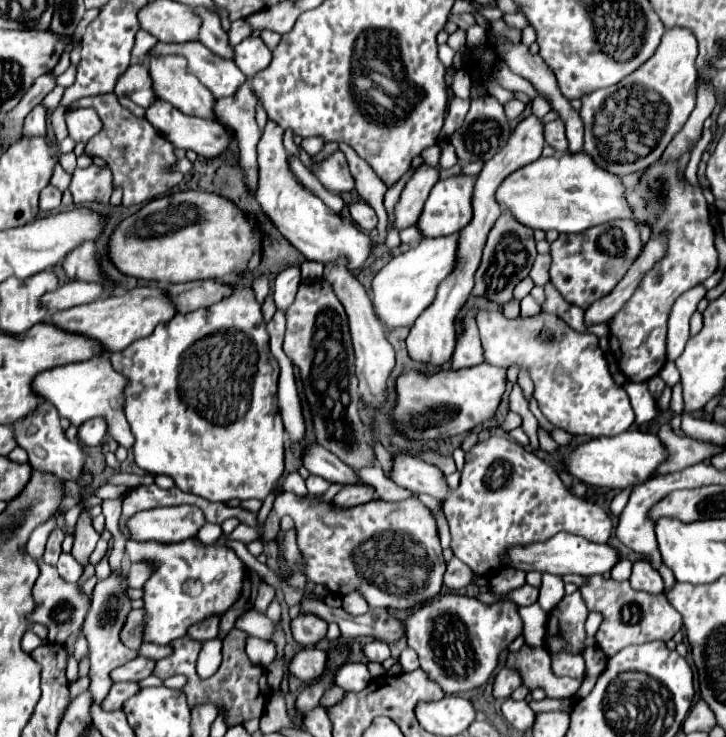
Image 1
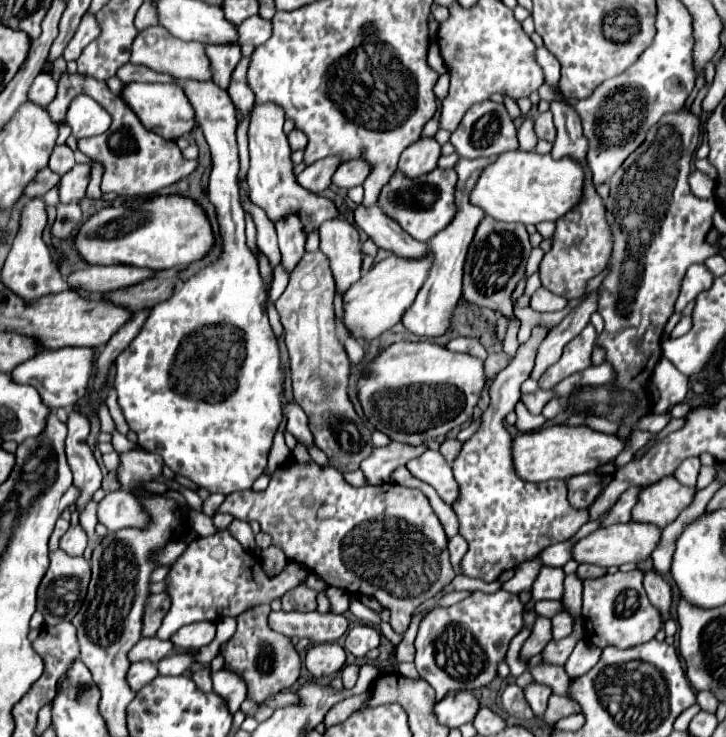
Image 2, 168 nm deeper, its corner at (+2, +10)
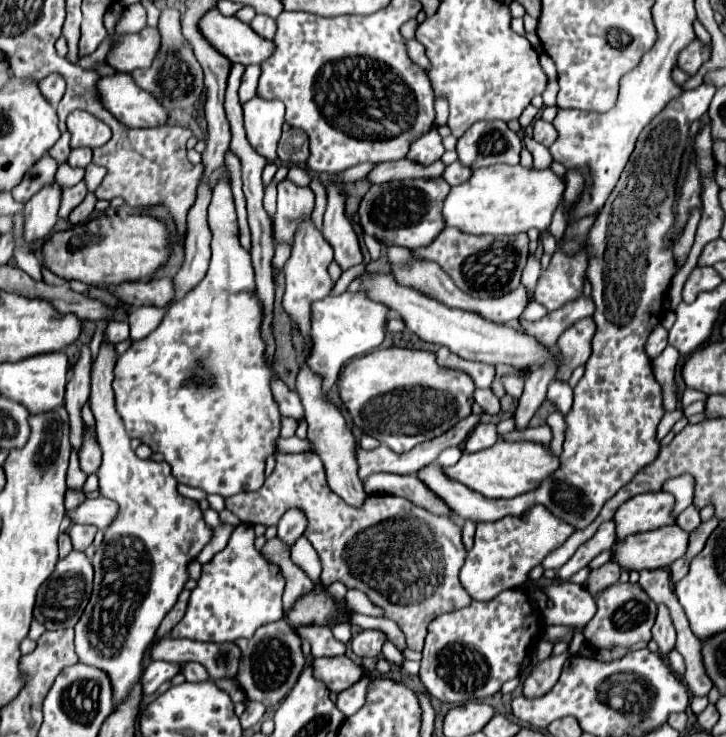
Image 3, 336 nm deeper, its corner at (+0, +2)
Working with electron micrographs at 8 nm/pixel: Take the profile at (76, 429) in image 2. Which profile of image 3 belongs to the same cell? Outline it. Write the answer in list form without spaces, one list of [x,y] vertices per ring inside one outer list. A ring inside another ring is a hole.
[[[81,346],[79,360],[73,368],[73,376],[67,382],[65,394],[65,408],[71,416],[71,444],[79,450],[83,442],[83,418],[81,406],[89,400],[89,372],[91,372],[91,350],[89,346]]]

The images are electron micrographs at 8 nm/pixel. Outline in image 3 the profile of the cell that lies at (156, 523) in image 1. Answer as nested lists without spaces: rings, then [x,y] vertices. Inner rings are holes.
[[[103,496],[93,498],[93,500],[87,498],[83,504],[67,512],[73,524],[93,524],[99,530],[107,528],[113,522],[115,514],[117,514],[117,504]]]

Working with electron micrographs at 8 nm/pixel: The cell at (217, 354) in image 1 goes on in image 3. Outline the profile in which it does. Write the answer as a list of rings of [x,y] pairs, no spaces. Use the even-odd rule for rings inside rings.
[[[223,180],[213,188],[213,198],[209,204],[209,226],[213,232],[213,242],[211,242],[211,264],[207,270],[207,276],[197,284],[185,298],[179,302],[173,302],[167,308],[167,314],[163,322],[153,330],[145,340],[133,342],[131,348],[119,356],[117,366],[115,366],[115,380],[113,380],[113,390],[115,390],[115,406],[119,416],[125,422],[125,430],[129,438],[139,438],[143,444],[151,446],[153,452],[161,452],[165,456],[165,462],[171,464],[173,476],[177,482],[187,484],[187,486],[197,486],[203,488],[207,494],[219,494],[223,498],[229,498],[239,492],[253,492],[263,486],[263,470],[265,470],[265,458],[275,452],[275,440],[279,438],[279,428],[281,428],[281,414],[279,408],[273,400],[271,394],[271,374],[273,370],[265,362],[265,344],[261,340],[261,318],[263,318],[263,308],[261,302],[255,296],[255,278],[253,278],[253,266],[249,252],[239,244],[239,228],[237,228],[237,216],[235,216],[235,204],[233,204],[233,194],[231,194],[231,182]]]

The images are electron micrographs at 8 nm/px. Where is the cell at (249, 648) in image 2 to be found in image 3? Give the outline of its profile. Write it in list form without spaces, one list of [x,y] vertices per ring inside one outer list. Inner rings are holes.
[[[285,620],[269,622],[257,628],[251,640],[237,640],[237,646],[243,652],[237,682],[243,688],[245,696],[249,700],[261,702],[263,706],[277,706],[291,692],[305,666],[301,638],[297,636],[297,630],[291,628]]]

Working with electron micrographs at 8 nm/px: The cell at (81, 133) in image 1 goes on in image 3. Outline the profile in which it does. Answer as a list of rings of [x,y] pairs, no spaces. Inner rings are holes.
[[[81,110],[69,114],[67,130],[71,132],[71,148],[81,148],[81,146],[97,148],[111,138],[111,130],[107,124],[103,124],[89,112]]]

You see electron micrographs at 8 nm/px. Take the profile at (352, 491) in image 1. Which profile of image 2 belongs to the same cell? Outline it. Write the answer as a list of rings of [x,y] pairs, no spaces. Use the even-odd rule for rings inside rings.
[[[391,442],[385,448],[375,448],[373,454],[367,460],[363,460],[363,464],[361,464],[367,484],[379,486],[379,484],[389,482],[389,476],[397,466],[407,464],[411,458],[421,456],[425,450],[427,448],[423,444],[421,446],[405,446],[399,442]]]

